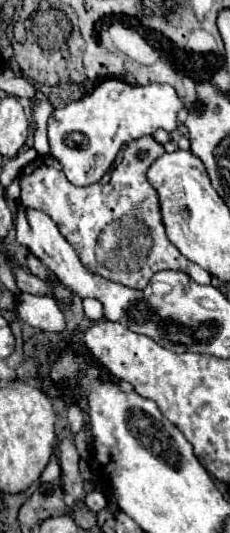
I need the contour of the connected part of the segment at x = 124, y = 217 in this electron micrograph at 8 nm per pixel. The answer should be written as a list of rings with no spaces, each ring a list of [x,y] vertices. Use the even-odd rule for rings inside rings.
[[[152,135],[140,137],[126,147],[124,159],[112,169],[112,177],[108,185],[98,183],[88,187],[72,185],[66,179],[64,171],[60,169],[60,163],[52,155],[38,155],[32,163],[24,167],[20,175],[20,189],[22,189],[20,203],[24,209],[44,211],[58,225],[62,237],[76,249],[82,265],[94,275],[100,275],[114,283],[122,283],[130,289],[142,289],[146,287],[146,283],[156,271],[174,269],[174,271],[186,271],[196,283],[208,285],[212,281],[210,273],[198,267],[196,263],[192,263],[190,259],[186,259],[168,241],[164,233],[158,195],[146,179],[148,167],[162,153],[164,153],[164,145],[160,145]],[[138,151],[146,151],[148,157],[136,159]],[[110,197],[128,197],[130,205],[116,209],[114,205],[102,203],[102,201],[110,201]],[[102,231],[106,231],[106,235],[102,235]],[[146,233],[150,235],[150,239],[146,239]],[[100,235],[102,235],[102,243],[98,243]]]

